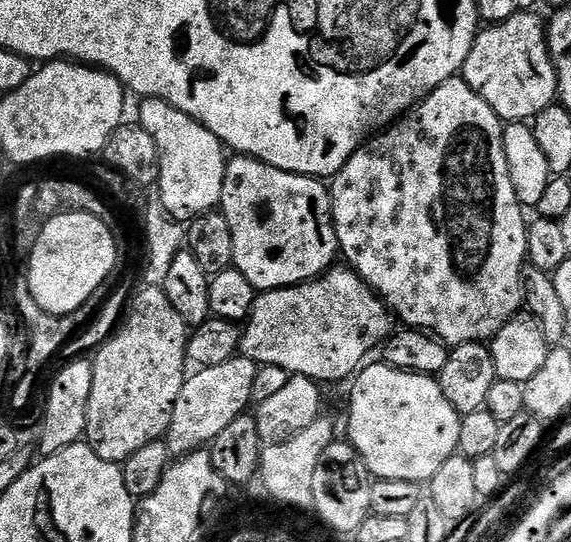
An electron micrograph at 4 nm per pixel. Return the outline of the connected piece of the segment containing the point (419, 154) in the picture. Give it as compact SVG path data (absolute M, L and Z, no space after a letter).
M454 78L440 84L428 98L409 109L400 120L366 140L331 180L333 225L337 235L337 246L344 263L368 282L369 287L384 300L394 317L400 323L402 320L405 328L428 332L447 346L467 342L479 344L492 340L495 334L499 334L499 330L503 330L503 326L507 326L507 322L511 322L513 316L522 311L525 304L529 225L519 198L515 198L515 186L511 186L507 154L503 150L504 133L505 124L495 114L495 110L491 110L491 106L487 106L487 102L483 102L483 98L479 98L479 94L475 94L475 90L467 86L465 79Z

